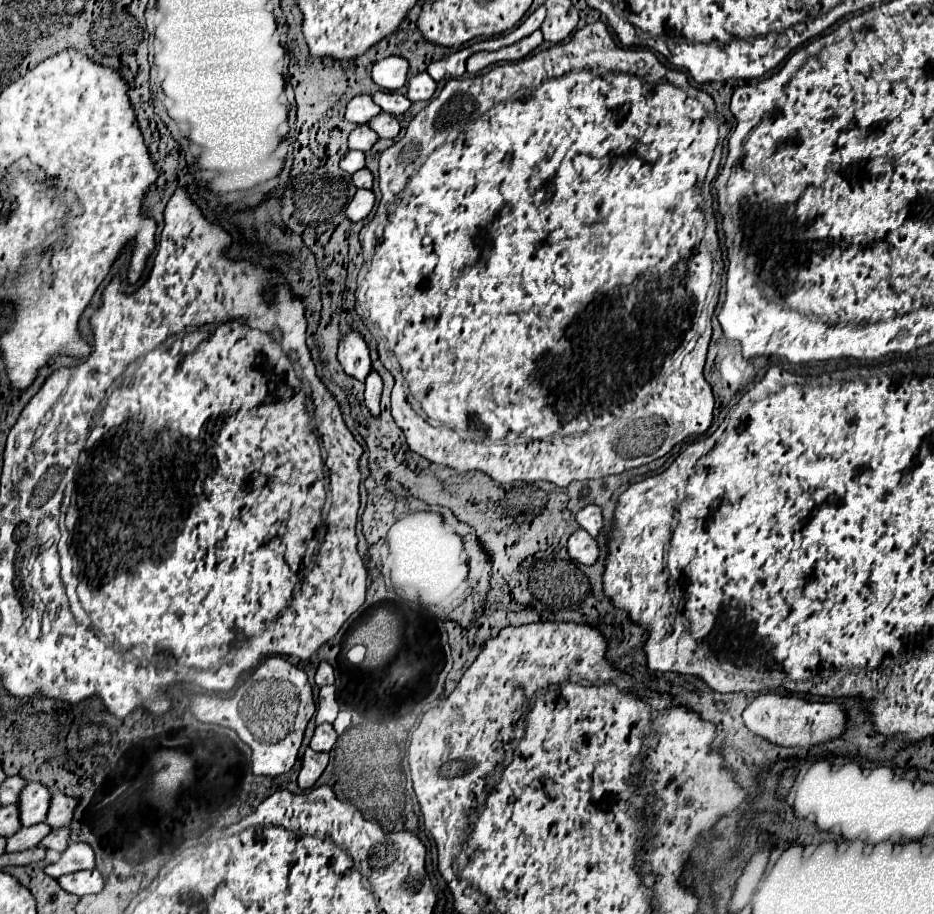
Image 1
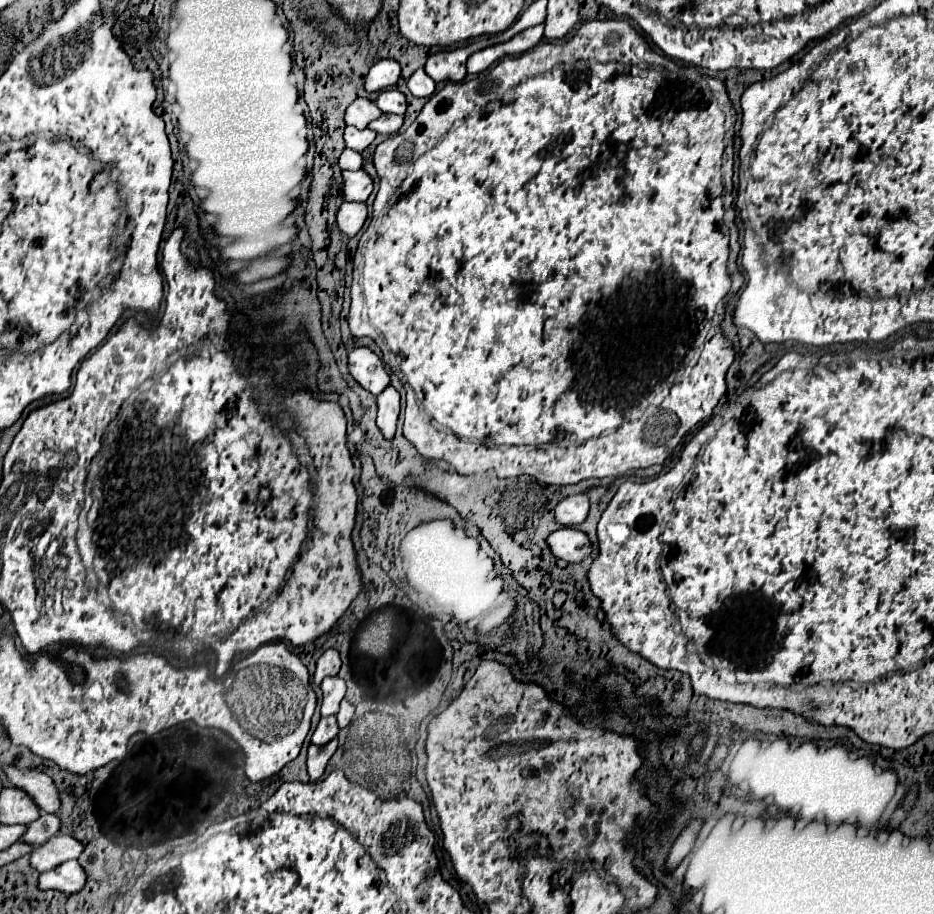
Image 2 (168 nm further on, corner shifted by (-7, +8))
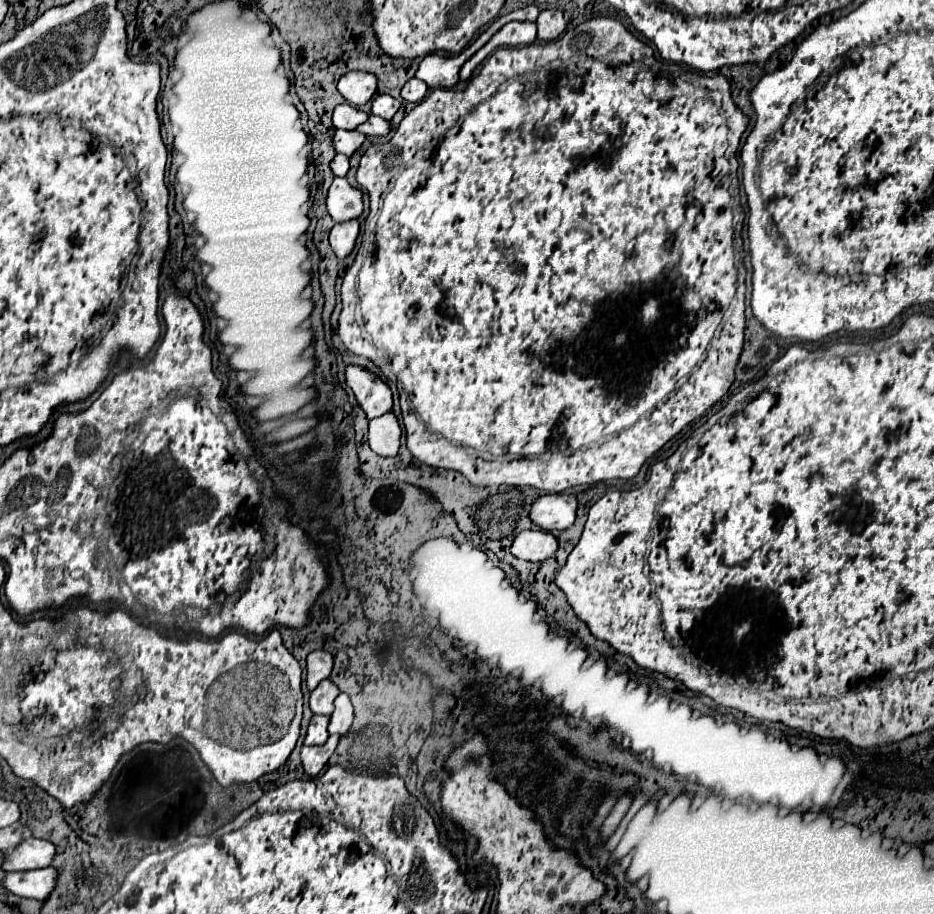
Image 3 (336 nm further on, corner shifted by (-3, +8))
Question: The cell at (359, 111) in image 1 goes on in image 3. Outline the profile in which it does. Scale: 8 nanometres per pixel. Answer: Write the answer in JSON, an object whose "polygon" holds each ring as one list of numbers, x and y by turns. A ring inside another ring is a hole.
{"polygon":[[339,104,333,112,333,126,343,128,343,130,355,130,359,124,369,118,367,112,357,110,353,104]]}

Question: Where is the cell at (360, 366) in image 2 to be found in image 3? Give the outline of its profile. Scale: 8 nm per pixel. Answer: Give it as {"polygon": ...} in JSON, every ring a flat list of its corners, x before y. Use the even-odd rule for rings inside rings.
{"polygon":[[347,366,345,368,345,380,347,386,353,390,357,402,367,412,367,418,377,418,385,414,385,410,391,410,391,388,373,372,369,372,363,366]]}

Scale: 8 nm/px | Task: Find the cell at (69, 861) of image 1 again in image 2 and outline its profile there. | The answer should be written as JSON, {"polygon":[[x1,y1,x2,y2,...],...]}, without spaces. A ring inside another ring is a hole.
{"polygon":[[53,836,49,838,45,844,41,844,39,848,35,848,31,852,29,864,37,870,37,872,47,872,53,870,55,866,67,862,67,860,75,860,79,858,79,854,83,852,83,844,77,842,71,836]]}

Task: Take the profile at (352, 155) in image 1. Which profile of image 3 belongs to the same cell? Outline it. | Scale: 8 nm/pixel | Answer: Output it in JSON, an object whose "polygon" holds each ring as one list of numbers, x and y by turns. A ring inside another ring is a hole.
{"polygon":[[337,154,331,162,331,170,333,170,335,176,345,176,349,172,349,156]]}

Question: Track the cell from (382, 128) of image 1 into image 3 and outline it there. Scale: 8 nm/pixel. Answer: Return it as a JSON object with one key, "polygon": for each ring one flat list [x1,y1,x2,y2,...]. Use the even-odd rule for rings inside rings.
{"polygon":[[371,114,369,120,363,122,361,126,357,126,355,130,357,130,357,132,363,132,363,134,367,134,367,136,387,136,389,130,391,130,391,126,389,126,387,120]]}

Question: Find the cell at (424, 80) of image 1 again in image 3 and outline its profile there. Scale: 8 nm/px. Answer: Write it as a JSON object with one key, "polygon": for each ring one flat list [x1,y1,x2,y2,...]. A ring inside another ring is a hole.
{"polygon":[[411,78,411,80,401,88,401,98,407,100,407,102,413,102,413,104,421,102,421,100,425,98,425,94,427,94,427,84,421,82,419,78]]}

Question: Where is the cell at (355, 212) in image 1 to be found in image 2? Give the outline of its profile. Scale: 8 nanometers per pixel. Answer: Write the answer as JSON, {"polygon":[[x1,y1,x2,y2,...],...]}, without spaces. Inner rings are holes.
{"polygon":[[343,202,337,212,337,226,339,230,353,238,367,220,367,206,363,202]]}

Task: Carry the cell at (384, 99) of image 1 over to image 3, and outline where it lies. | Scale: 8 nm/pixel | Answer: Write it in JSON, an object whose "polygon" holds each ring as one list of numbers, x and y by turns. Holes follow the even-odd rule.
{"polygon":[[377,94,373,98,373,110,371,110,371,114,381,116,385,120,391,120,395,116,395,112,399,110,399,106,401,106,401,102,397,98,393,98,389,94]]}

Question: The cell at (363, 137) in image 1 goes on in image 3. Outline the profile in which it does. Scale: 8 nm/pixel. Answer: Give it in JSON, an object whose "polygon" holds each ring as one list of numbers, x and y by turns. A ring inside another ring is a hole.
{"polygon":[[337,130,335,136,333,136,333,146,337,152,345,154,345,156,351,156,365,140,367,136,357,132,357,130]]}

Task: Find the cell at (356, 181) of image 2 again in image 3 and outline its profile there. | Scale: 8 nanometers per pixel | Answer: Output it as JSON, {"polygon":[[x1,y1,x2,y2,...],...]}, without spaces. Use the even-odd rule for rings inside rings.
{"polygon":[[335,178,327,196,327,212,335,222,359,218,363,212,361,196,361,190,353,188,347,178]]}

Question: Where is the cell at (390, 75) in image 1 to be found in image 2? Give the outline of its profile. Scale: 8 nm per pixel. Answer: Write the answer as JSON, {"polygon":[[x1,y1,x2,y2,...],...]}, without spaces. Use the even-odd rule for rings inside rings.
{"polygon":[[379,60,377,64,371,66,369,74,365,76,363,88,367,92,381,92,389,86,393,86,399,80,401,66,395,60]]}

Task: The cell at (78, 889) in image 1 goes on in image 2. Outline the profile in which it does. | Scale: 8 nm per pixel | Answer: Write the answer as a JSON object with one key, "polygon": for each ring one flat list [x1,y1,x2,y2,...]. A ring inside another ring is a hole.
{"polygon":[[69,860,69,862,63,862,61,866,57,866,49,872,41,872,37,888,39,890,59,890,63,894,73,894,73,892,81,890,81,886,85,886,85,880,87,880,85,870,79,866,79,862]]}

